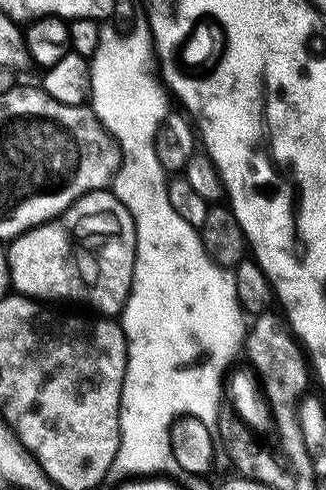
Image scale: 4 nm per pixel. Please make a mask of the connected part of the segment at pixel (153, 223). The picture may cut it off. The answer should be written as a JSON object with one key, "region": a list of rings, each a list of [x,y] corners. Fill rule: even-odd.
{"region":[[[139,18],[128,32],[122,32],[111,23],[98,25],[95,52],[89,58],[89,107],[118,149],[119,166],[113,177],[113,191],[135,223],[135,269],[131,293],[121,313],[127,339],[127,369],[119,403],[119,440],[127,440],[127,436],[135,440],[135,432],[139,432],[139,440],[143,440],[143,432],[147,432],[147,440],[151,440],[151,432],[159,436],[163,428],[171,428],[180,416],[195,416],[208,426],[218,425],[219,403],[225,400],[225,377],[232,367],[231,359],[240,355],[244,347],[245,313],[237,298],[234,275],[211,260],[200,233],[185,222],[185,218],[173,210],[173,202],[169,202],[169,173],[163,167],[155,144],[159,129],[169,115],[169,98],[153,71],[155,43],[151,40],[149,22]]]}

